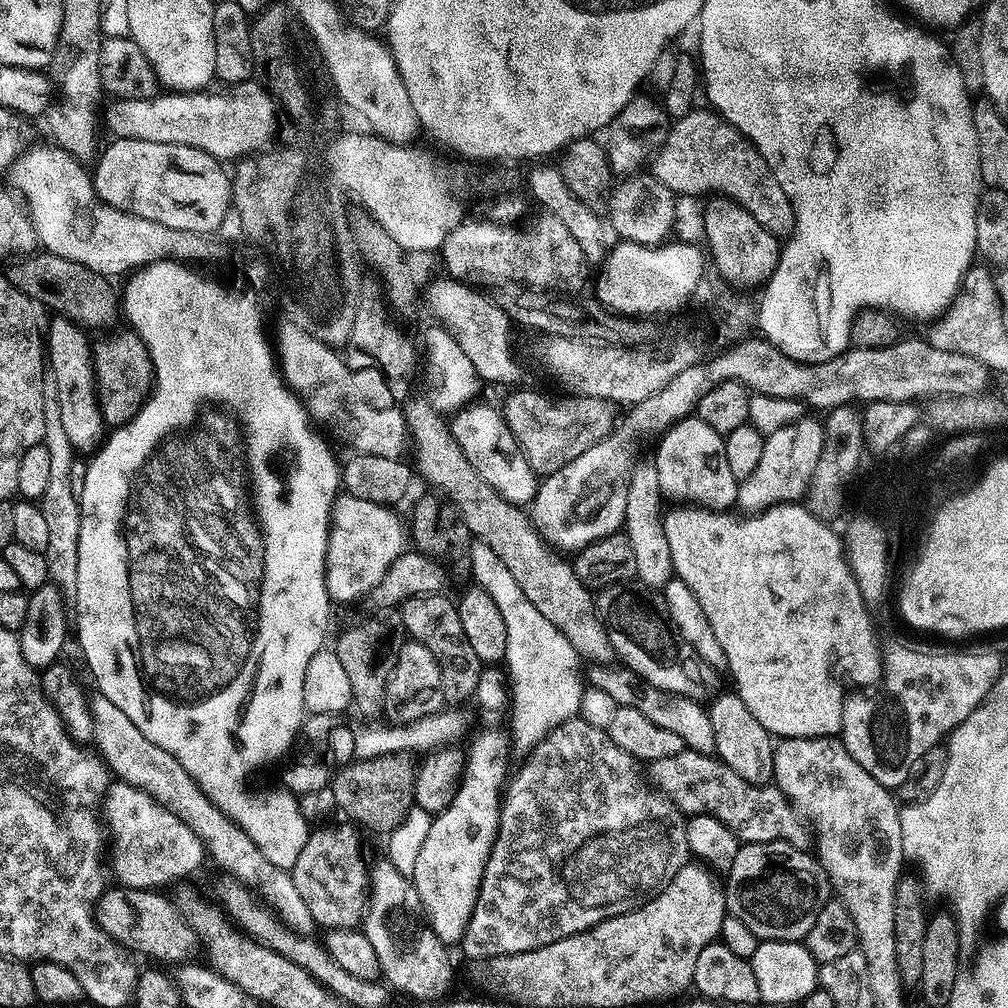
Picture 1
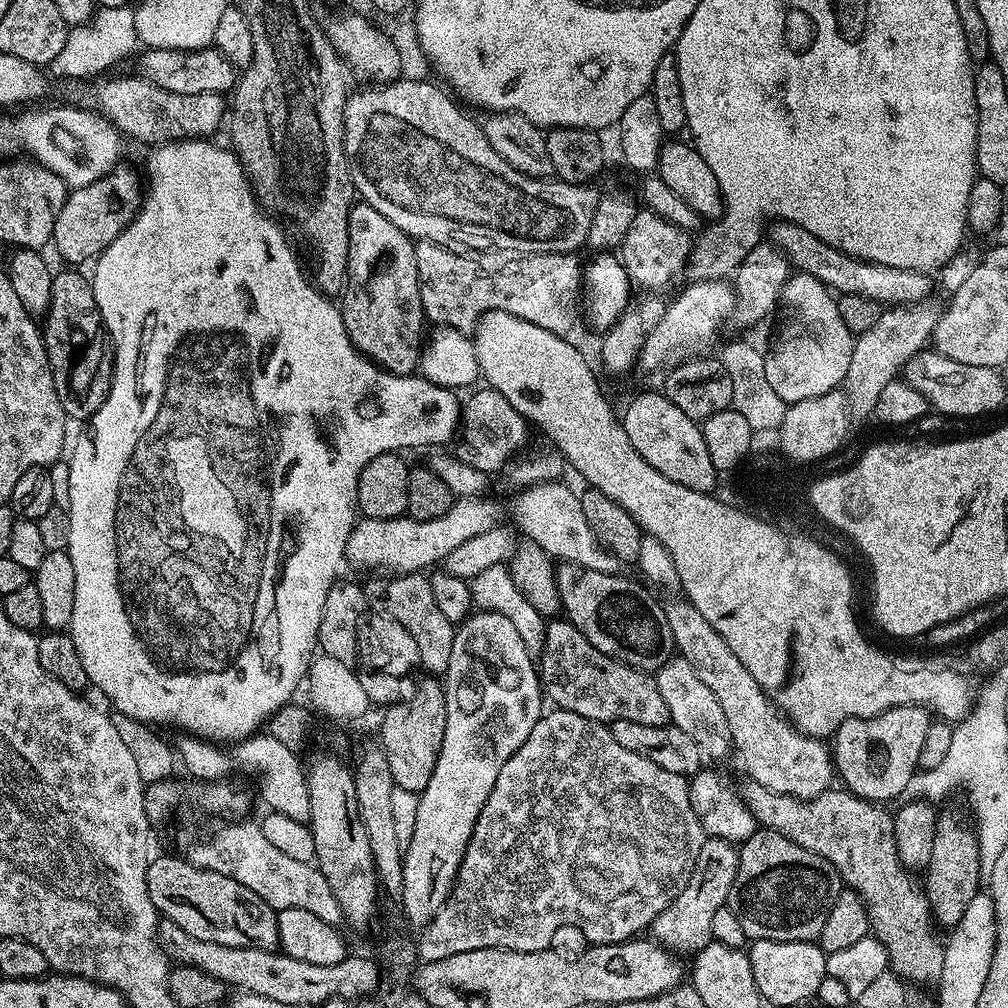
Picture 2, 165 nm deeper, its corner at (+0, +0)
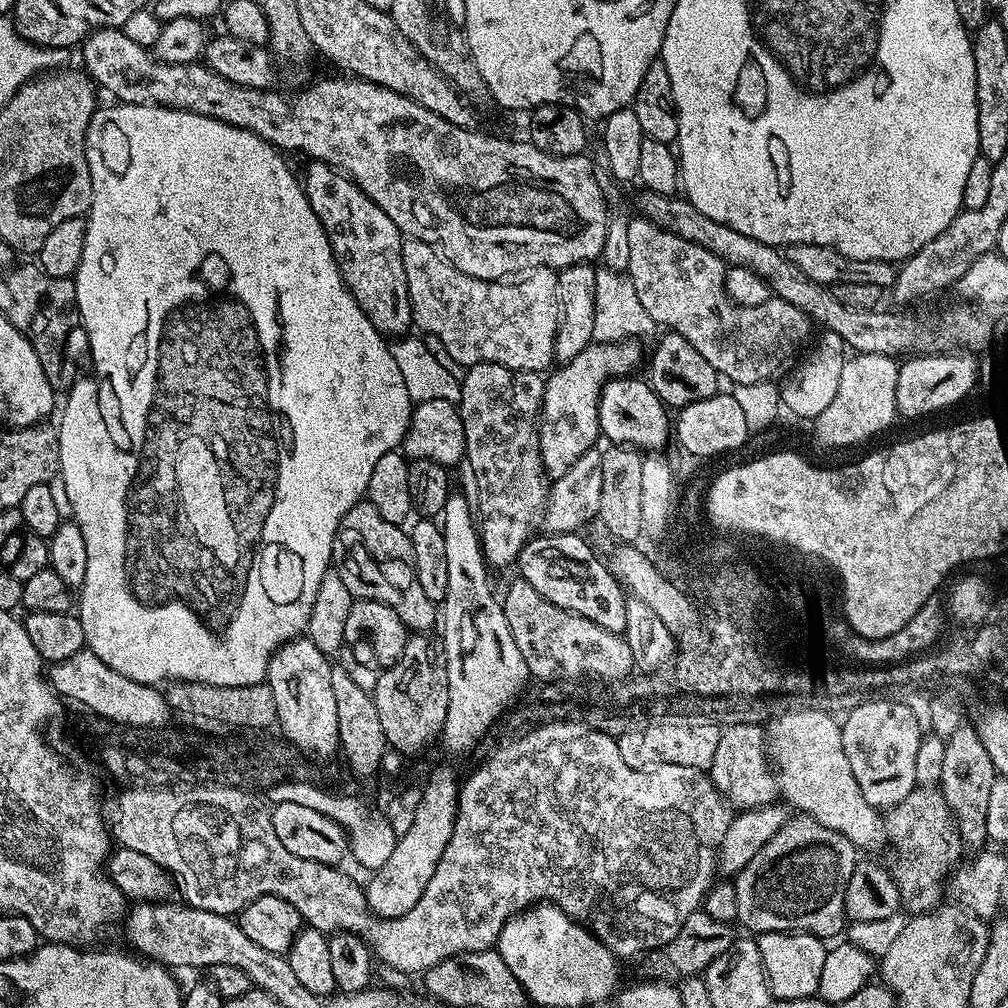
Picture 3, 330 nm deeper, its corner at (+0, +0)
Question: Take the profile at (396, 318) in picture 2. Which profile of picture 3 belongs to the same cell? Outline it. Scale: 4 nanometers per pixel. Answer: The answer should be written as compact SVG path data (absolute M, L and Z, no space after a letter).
M312 160L309 165L304 176L302 172L304 193L314 214L318 214L318 222L322 222L322 226L326 230L336 265L342 274L345 286L350 290L354 302L358 302L362 314L366 314L366 318L370 318L372 325L381 334L388 338L403 337L413 327L414 321L410 294L406 286L406 268L402 266L404 240L400 228L349 176L328 164L323 164L320 160Z

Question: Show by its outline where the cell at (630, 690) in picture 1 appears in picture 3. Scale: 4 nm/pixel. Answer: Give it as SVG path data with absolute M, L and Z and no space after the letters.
M519 578L513 580L504 596L502 592L502 607L509 634L526 662L529 677L553 682L567 675L576 676L580 681L593 676L597 681L601 675L614 677L631 669L630 646L621 633L606 630L596 622L590 622L590 618L582 618L546 602L530 582Z

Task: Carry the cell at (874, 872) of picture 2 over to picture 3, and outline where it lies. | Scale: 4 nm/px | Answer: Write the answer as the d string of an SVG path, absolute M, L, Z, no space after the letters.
M917 788L903 802L883 813L883 835L896 851L890 871L900 891L905 913L934 912L941 907L943 900L940 899L946 896L946 881L954 868L952 848L959 849L961 842L951 813L936 814L936 806L944 805L944 795L939 788Z

